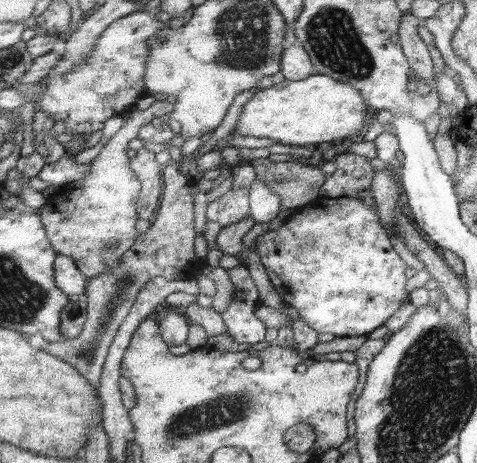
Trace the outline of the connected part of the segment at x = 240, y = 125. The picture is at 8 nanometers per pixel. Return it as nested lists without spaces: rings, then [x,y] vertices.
[[[316,73],[306,79],[285,79],[267,89],[255,90],[254,96],[243,105],[233,131],[241,136],[269,138],[293,146],[339,146],[347,136],[357,134],[363,126],[369,125],[373,116],[374,111],[357,86]]]

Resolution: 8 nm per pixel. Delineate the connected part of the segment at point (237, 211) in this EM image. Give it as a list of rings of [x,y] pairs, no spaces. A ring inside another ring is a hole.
[[[250,188],[230,190],[207,206],[206,218],[221,227],[231,226],[251,217]]]

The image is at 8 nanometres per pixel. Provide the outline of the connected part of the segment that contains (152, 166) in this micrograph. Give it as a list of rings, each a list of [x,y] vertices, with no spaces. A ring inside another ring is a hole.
[[[140,148],[136,156],[130,159],[130,166],[142,182],[141,210],[139,210],[139,214],[141,214],[143,220],[153,222],[164,194],[165,165],[159,164],[155,160],[154,152]]]

